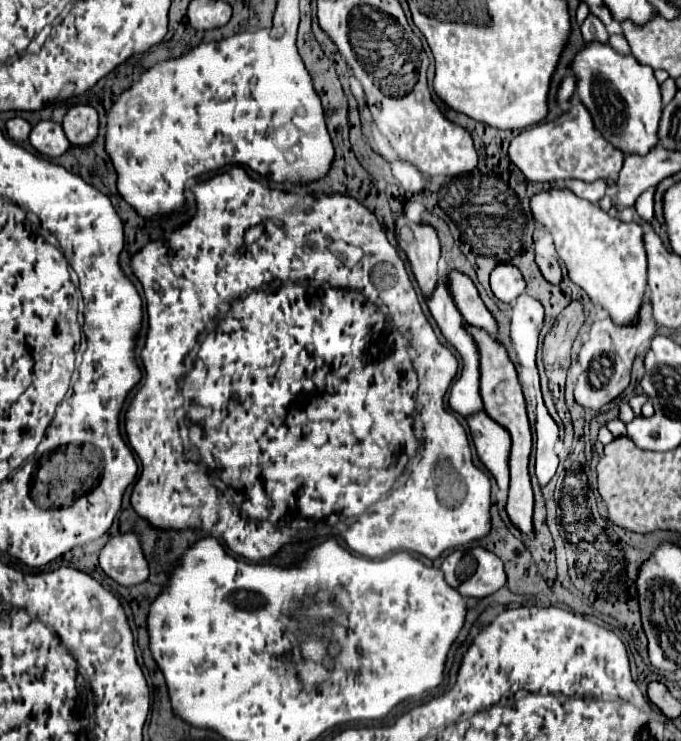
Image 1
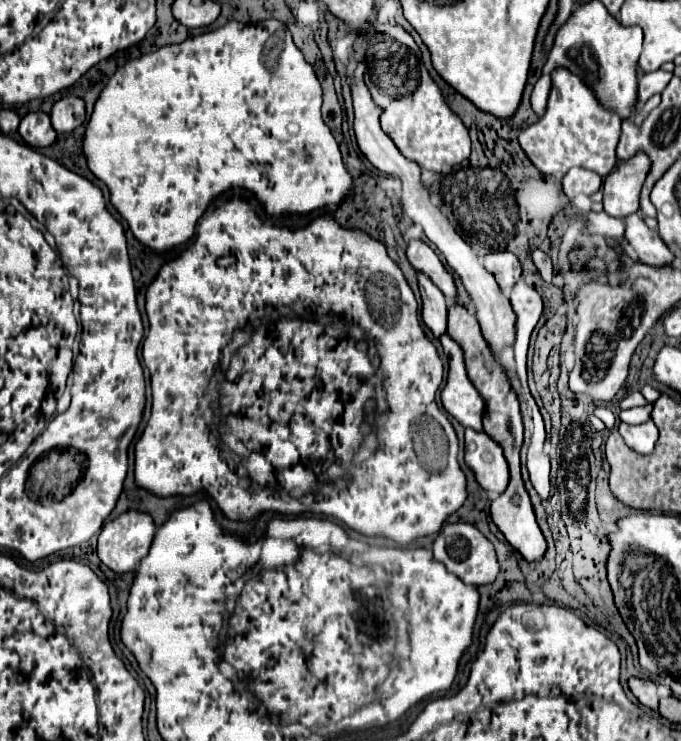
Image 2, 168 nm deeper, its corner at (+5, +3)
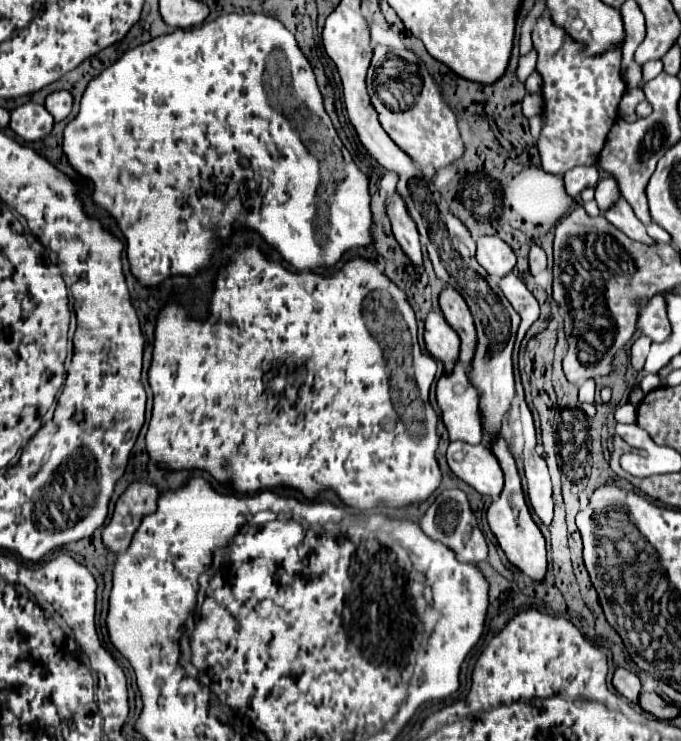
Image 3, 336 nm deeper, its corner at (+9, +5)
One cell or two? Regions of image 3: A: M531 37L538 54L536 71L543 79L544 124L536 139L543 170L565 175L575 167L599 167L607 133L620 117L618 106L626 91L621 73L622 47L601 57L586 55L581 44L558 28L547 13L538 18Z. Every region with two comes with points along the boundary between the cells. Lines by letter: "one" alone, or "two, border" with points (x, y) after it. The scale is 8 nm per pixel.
A: one

